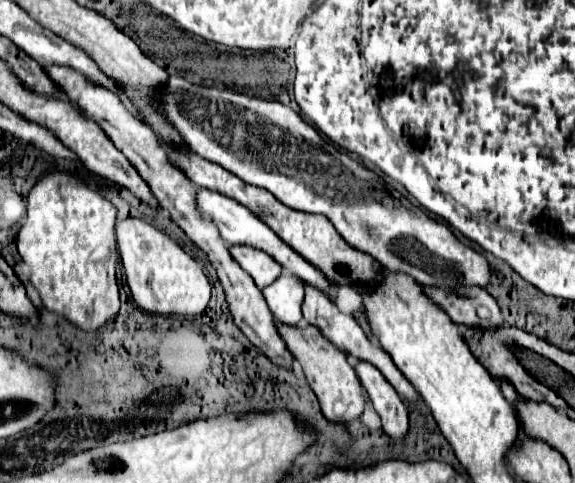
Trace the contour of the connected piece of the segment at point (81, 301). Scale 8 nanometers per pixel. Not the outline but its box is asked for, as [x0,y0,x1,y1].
[17,172,119,330]

